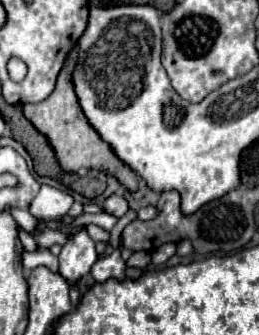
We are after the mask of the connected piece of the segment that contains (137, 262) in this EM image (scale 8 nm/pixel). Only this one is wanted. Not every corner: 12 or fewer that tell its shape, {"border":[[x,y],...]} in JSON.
{"border":[[135,252],[126,262],[128,266],[146,268],[151,255]]}

